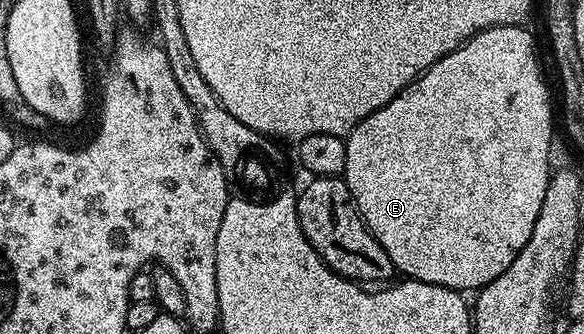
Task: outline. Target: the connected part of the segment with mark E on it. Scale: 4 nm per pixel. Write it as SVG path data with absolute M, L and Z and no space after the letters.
M517 25L515 27L491 27L485 31L480 31L477 35L468 39L457 51L451 51L446 57L442 57L435 65L428 68L419 79L414 80L408 88L402 93L398 93L386 104L382 109L378 109L374 113L370 113L370 117L366 117L358 124L354 130L349 131L346 136L346 169L342 176L344 184L350 189L353 201L356 202L356 211L364 218L364 224L368 227L368 232L378 241L378 245L382 245L382 249L390 257L393 268L397 272L401 271L401 276L417 279L423 283L430 285L438 285L439 287L448 287L451 291L459 291L461 293L475 292L477 289L484 287L490 281L494 281L502 273L506 273L506 269L510 269L510 265L514 261L514 257L518 257L518 253L526 245L526 241L530 241L530 233L534 233L534 221L538 221L538 213L542 209L542 201L546 197L546 185L550 174L550 166L548 167L548 154L552 151L552 99L548 96L548 87L544 84L544 75L540 72L540 59L536 56L536 39L527 31L527 26Z

